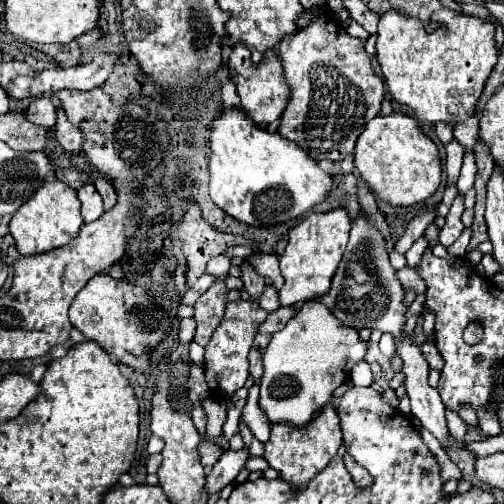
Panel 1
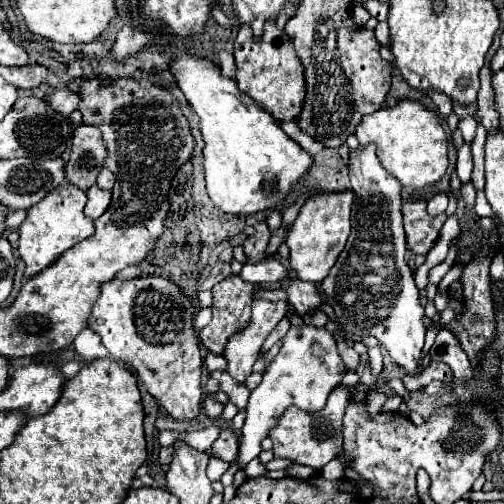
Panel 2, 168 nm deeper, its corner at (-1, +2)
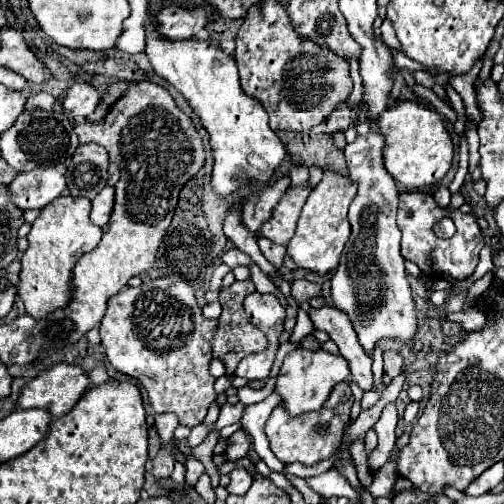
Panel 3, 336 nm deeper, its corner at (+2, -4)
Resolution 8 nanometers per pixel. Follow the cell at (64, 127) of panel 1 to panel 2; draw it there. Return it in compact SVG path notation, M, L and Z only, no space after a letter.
M78 125L72 133L72 155L66 164L67 179L82 191L96 184L106 157L104 141L94 125Z

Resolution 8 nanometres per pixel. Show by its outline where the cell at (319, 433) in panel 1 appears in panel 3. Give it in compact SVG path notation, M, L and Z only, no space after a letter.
M339 383L337 387L333 387L329 399L323 403L323 407L313 413L301 413L301 415L293 417L287 413L285 405L279 403L273 409L273 413L265 425L265 433L271 443L271 451L285 465L295 463L295 461L303 463L303 465L315 465L321 459L329 459L341 445L345 423L349 421L351 405L353 405L353 393L347 383Z

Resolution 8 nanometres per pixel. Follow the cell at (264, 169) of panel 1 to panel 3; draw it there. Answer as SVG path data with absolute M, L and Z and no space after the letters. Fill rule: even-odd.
M151 17L145 23L145 37L147 37L147 57L159 77L175 85L183 97L189 101L193 111L201 117L203 127L211 135L213 147L213 189L217 195L225 197L241 187L241 177L255 179L259 183L267 183L275 171L275 167L285 159L285 147L271 131L267 123L267 111L255 97L249 97L241 85L237 75L235 57L225 53L217 43L205 39L183 39L173 41L165 39L157 31L157 19ZM255 153L257 157L249 159Z

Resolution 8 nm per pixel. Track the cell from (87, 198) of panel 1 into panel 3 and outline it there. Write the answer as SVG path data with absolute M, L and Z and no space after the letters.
M105 187L97 195L97 199L93 199L93 209L91 209L93 223L97 223L99 227L109 223L109 217L111 217L111 211L113 211L113 203L115 203L115 187Z

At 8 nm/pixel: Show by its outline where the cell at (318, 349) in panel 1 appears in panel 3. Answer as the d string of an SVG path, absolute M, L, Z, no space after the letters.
M297 349L287 355L287 359L281 367L281 373L277 377L275 391L281 393L281 399L287 407L287 411L291 415L299 415L299 413L321 409L321 405L327 401L331 389L337 383L345 381L347 377L349 377L349 365L345 363L345 359L341 355L333 355L323 349L319 349L319 351Z

